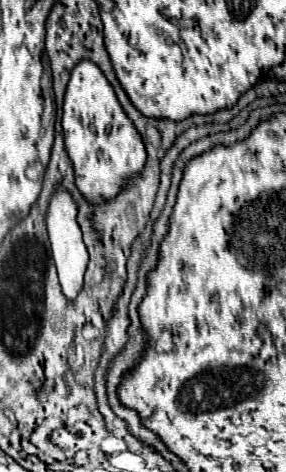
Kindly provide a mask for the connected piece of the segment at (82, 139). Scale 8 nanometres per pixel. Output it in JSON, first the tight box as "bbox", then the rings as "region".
{"bbox":[63,60,147,202],"region":[[[83,60],[73,68],[71,80],[67,84],[63,106],[63,132],[67,154],[75,168],[77,188],[91,202],[103,202],[113,198],[123,188],[125,180],[131,174],[139,172],[145,164],[147,154],[141,136],[115,100],[115,92],[105,80],[103,72],[89,60]]]}

